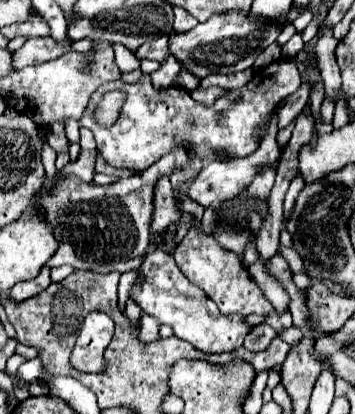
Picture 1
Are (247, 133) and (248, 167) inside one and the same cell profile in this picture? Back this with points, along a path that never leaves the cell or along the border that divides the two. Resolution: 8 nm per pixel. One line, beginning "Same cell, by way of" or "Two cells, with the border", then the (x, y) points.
Two cells, with the border (204, 162), (253, 155), (259, 148), (260, 140), (266, 133), (267, 125), (269, 125), (269, 121), (274, 114)

